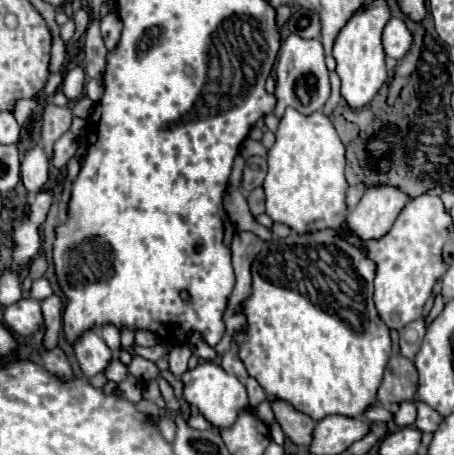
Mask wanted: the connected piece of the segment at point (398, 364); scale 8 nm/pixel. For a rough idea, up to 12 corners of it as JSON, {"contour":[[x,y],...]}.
{"contour":[[392,355],[378,403],[414,401],[418,371],[410,359]]}

